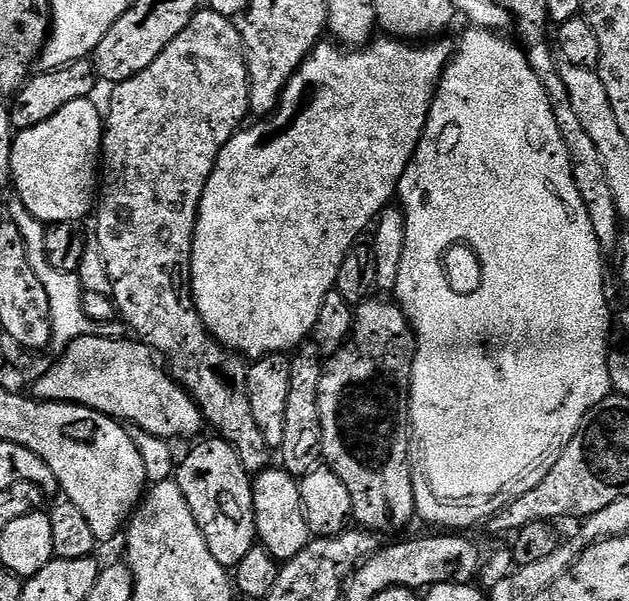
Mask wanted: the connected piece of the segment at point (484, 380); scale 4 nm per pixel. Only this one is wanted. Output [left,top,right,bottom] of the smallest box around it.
[393,28,612,532]

